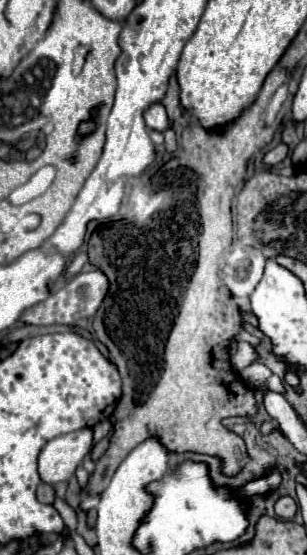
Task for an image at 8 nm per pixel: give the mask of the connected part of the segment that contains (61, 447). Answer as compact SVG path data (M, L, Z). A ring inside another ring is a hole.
M82 428L50 440L42 448L38 458L38 472L42 482L56 484L70 480L70 476L82 464L84 456L90 452L92 438L94 438L94 430Z

